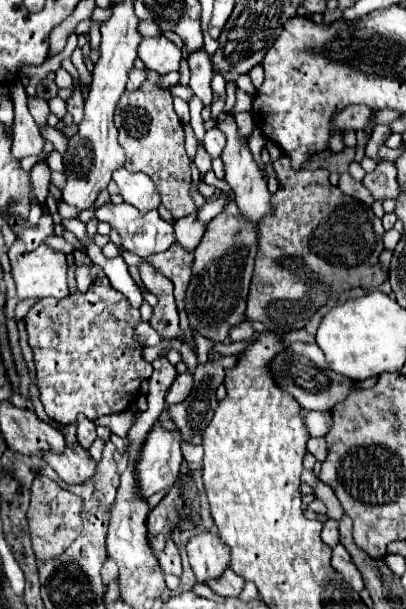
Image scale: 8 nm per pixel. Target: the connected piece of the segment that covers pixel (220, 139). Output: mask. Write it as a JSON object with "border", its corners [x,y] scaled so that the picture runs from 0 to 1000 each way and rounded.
{"border":[[[534,209],[515,212],[515,215],[505,218],[500,241],[505,241],[505,248],[510,248],[525,261],[530,261],[530,258],[539,258],[539,255],[549,251],[549,241],[554,241],[554,222],[549,222]]]}

